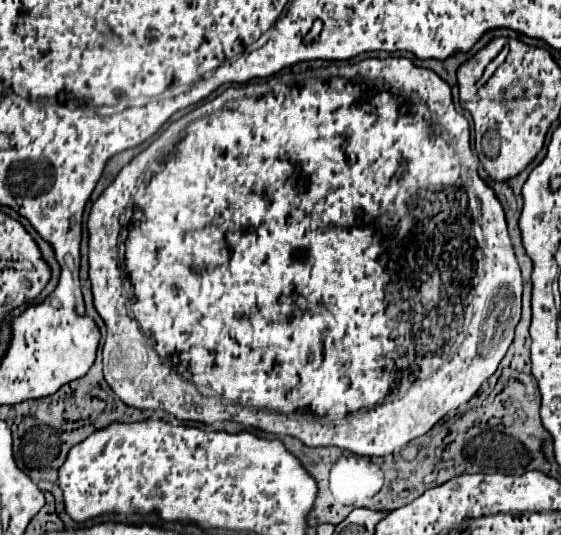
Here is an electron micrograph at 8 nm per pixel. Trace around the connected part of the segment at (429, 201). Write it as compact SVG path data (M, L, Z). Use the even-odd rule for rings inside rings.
M388 57L388 59L364 59L354 65L330 65L326 69L316 69L310 77L300 75L276 75L268 81L260 83L250 83L242 87L230 87L224 93L220 93L216 99L206 101L192 109L188 115L180 117L178 121L170 123L166 131L160 133L158 139L154 139L142 153L138 153L120 173L118 177L110 183L110 187L98 197L98 201L92 205L90 217L88 217L88 231L90 231L90 241L88 241L88 263L90 263L90 283L92 283L92 295L94 295L94 307L98 315L106 323L106 343L104 343L104 379L110 385L110 389L116 393L120 401L124 401L128 407L136 409L152 409L152 411L166 411L174 415L180 421L198 421L204 425L212 425L216 421L236 421L244 427L254 427L262 429L266 433L274 435L290 435L300 439L308 447L318 447L318 445L336 445L342 449L348 449L356 455L366 455L366 457L384 457L388 453L400 451L404 445L408 445L412 439L428 433L434 423L438 423L448 411L458 409L466 401L470 401L476 391L480 389L480 383L492 377L492 373L498 369L500 361L504 359L512 339L514 339L514 329L520 321L520 299L522 299L522 275L520 275L520 265L514 255L514 247L508 235L506 227L506 217L504 209L494 195L492 187L488 187L480 175L478 175L478 161L472 153L470 144L470 127L468 121L454 111L452 103L452 93L450 85L440 79L434 71L416 67L410 59L406 57ZM126 274L130 283L130 297L128 297L128 307L126 307Z

